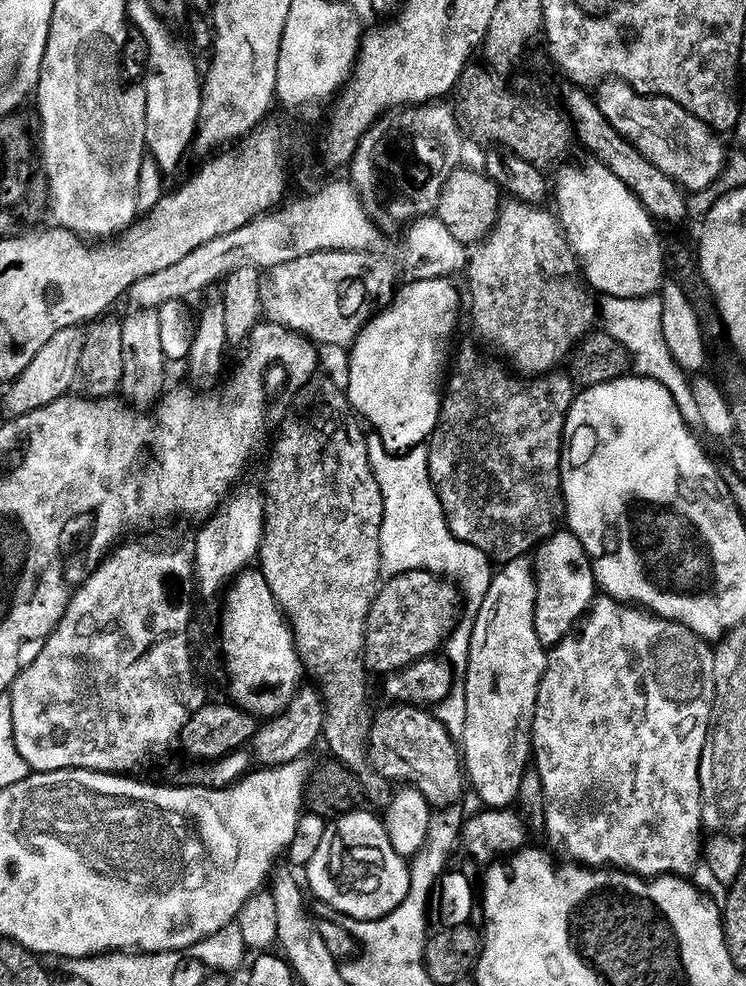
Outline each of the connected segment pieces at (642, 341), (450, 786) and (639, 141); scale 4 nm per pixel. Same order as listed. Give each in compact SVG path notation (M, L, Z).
M651 296L647 298L630 298L611 301L612 314L610 324L605 325L604 330L608 336L614 338L631 357L638 358L633 365L633 373L637 376L646 377L648 380L656 381L670 390L674 398L678 412L688 428L693 430L703 429L704 424L695 399L693 399L690 386L691 379L683 368L680 368L674 361L670 348L666 344L666 336L662 331L662 298Z
M388 706L380 713L372 716L372 729L368 735L368 758L373 768L393 782L401 780L404 784L413 784L421 792L423 799L433 809L442 809L452 804L461 803L460 795L466 788L465 763L462 759L462 748L459 743L452 741L450 733L444 729L440 720L432 720L431 711L420 706Z
M618 79L600 84L594 99L602 114L606 114L606 122L622 138L629 140L662 174L689 193L704 192L725 175L726 149L720 141L723 139L709 124L678 106L678 102L665 96L644 96Z

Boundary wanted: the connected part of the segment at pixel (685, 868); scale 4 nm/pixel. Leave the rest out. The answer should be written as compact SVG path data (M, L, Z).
M600 598L593 603L590 611L579 621L578 630L565 636L562 643L557 644L551 649L548 657L548 673L544 675L544 680L540 686L540 693L537 696L536 717L533 720L532 728L532 751L534 753L534 766L536 764L536 772L540 775L540 784L544 787L544 820L548 823L548 832L556 840L564 843L564 848L569 852L571 859L581 866L603 869L605 866L611 866L616 870L623 870L645 878L659 878L661 876L679 876L681 878L691 877L691 872L695 870L696 863L702 860L702 840L700 842L696 835L702 832L702 810L704 809L704 799L702 798L702 786L700 785L700 759L697 756L688 756L692 748L684 746L686 732L684 727L688 724L692 712L688 707L699 698L704 692L704 683L712 680L712 662L714 659L713 649L710 647L709 641L703 640L698 634L694 634L686 626L682 626L673 620L664 620L661 616L654 616L651 612L639 607L633 606L627 602L613 600L611 598Z

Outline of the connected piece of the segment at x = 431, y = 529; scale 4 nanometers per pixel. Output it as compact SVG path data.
M432 484L412 488L412 496L408 496L412 504L408 504L408 508L396 508L392 500L400 500L400 496L388 496L388 519L382 522L380 535L381 569L392 578L403 578L407 572L433 572L455 585L469 609L480 608L492 585L493 561L482 554L482 550L462 542L453 534Z

